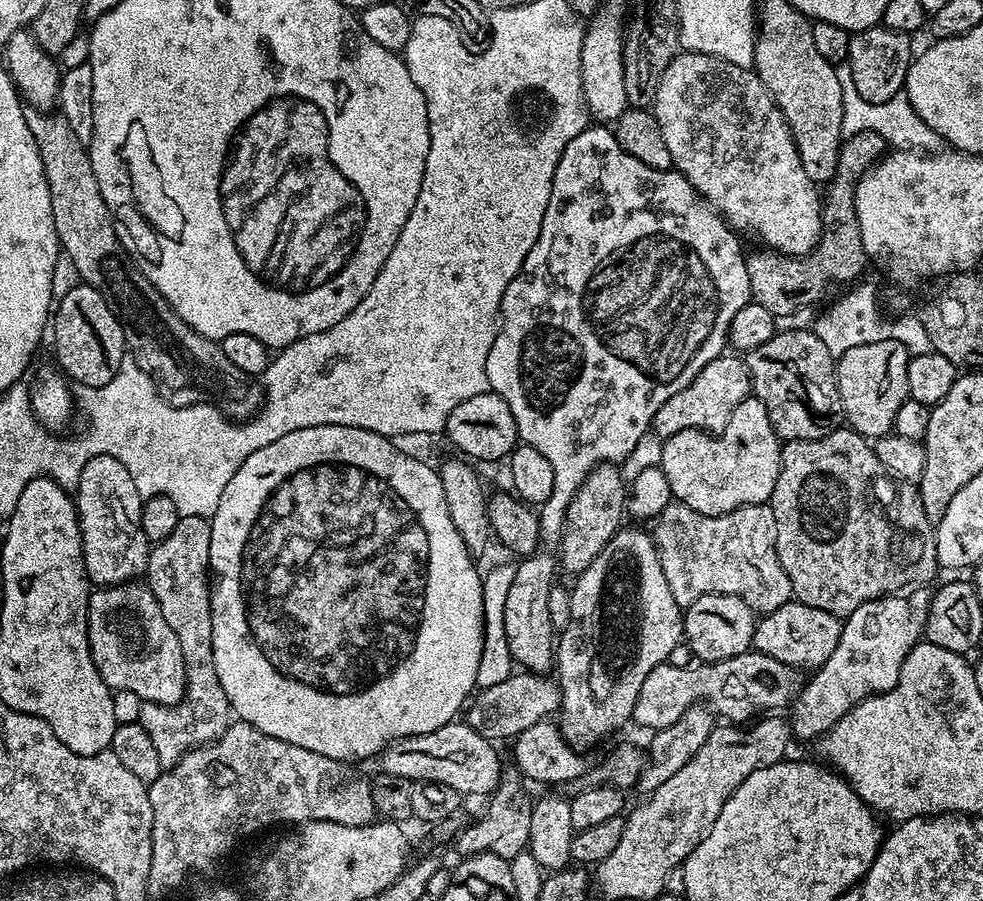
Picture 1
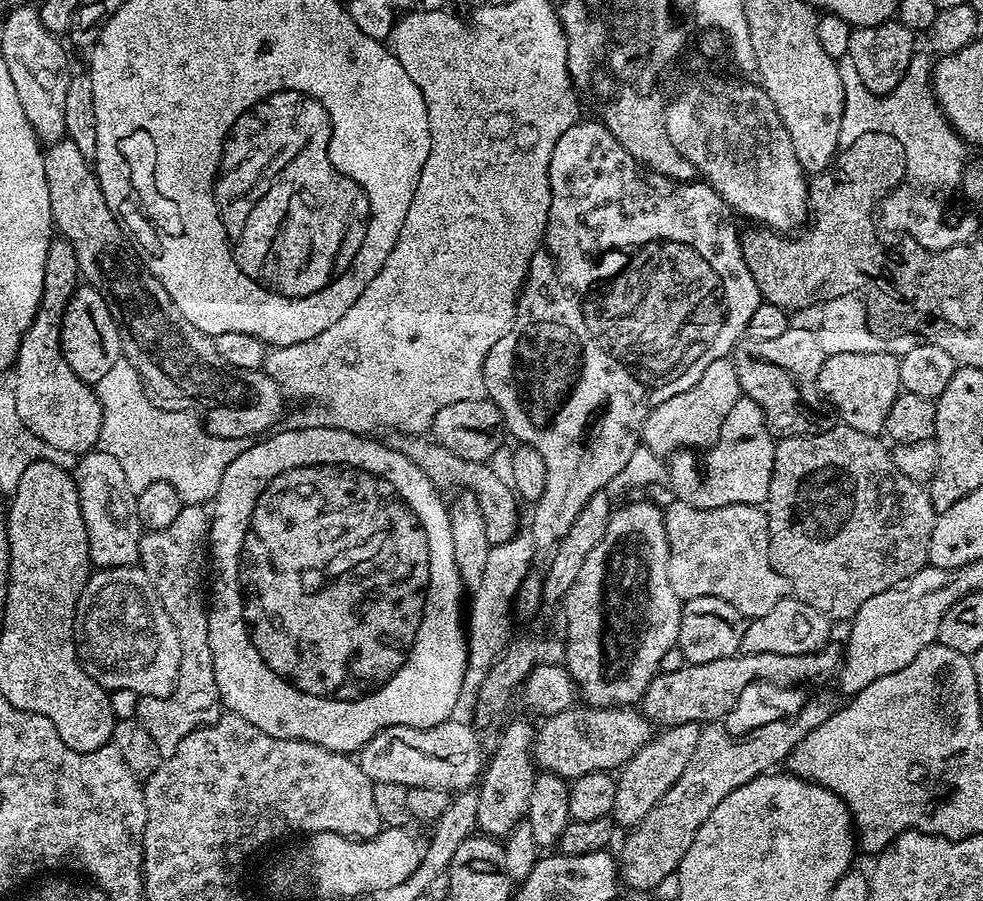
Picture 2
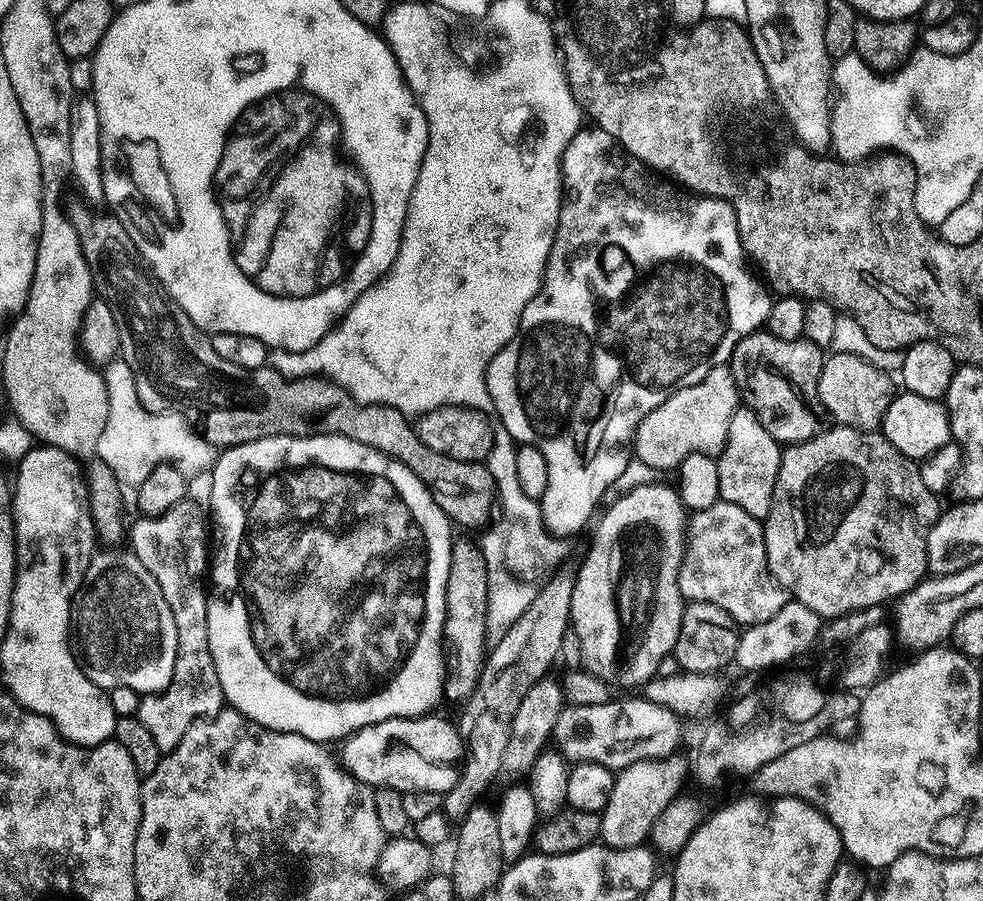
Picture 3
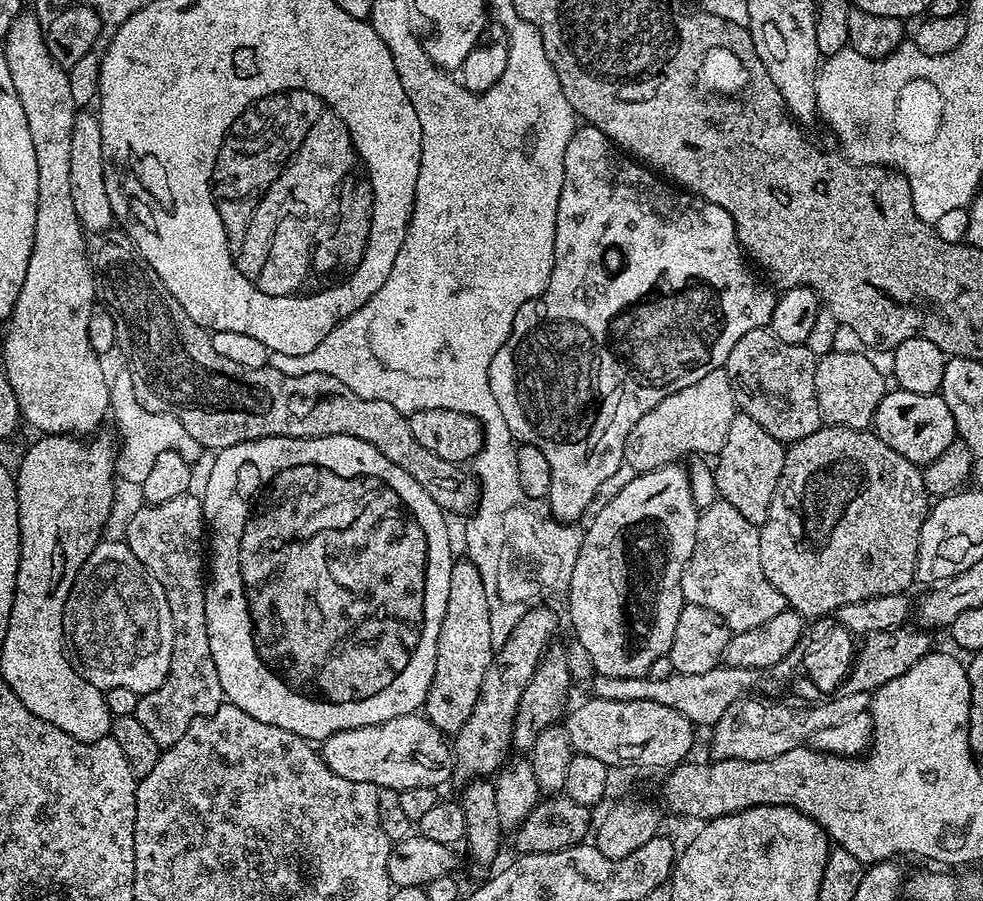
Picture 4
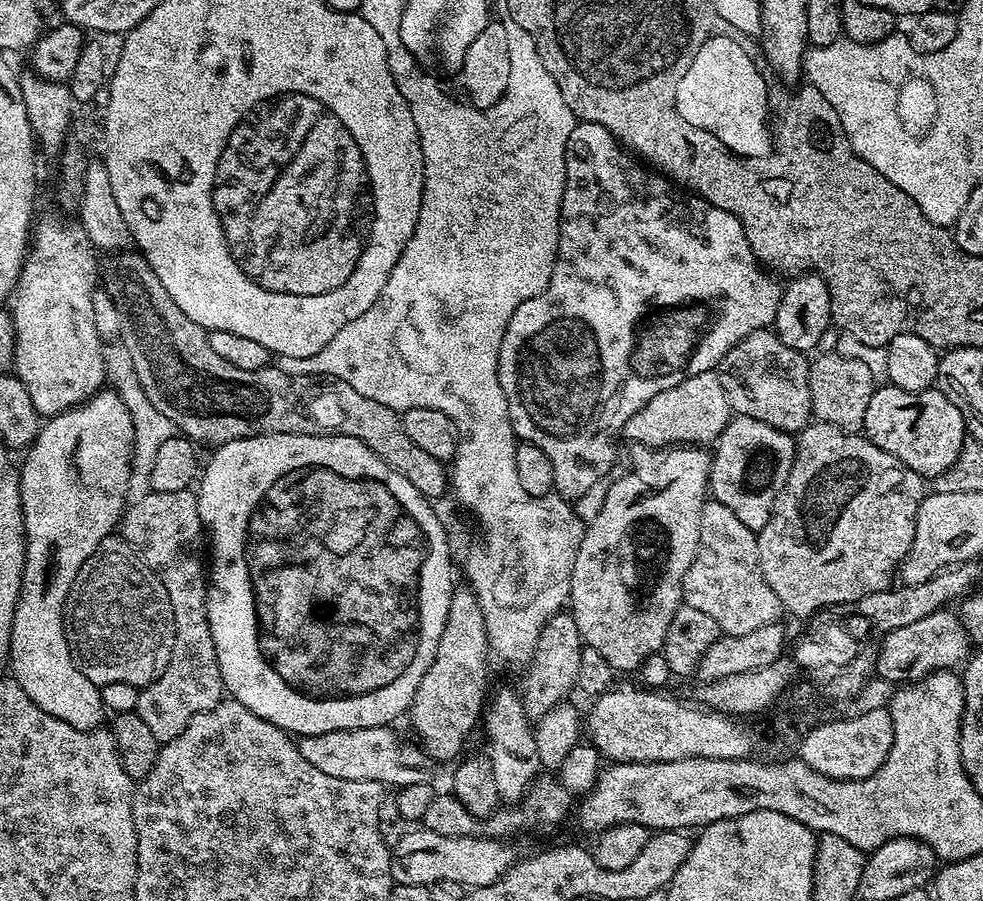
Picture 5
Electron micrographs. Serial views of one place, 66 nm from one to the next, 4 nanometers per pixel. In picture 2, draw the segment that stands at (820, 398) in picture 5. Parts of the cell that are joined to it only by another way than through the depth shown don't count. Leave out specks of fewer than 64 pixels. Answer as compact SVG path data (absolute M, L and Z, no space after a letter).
M885 350L880 353L825 355L824 365L816 379L820 395L831 405L837 417L854 430L862 430L871 436L885 431L884 423L890 414L890 406L894 406L902 391L900 362L890 353Z

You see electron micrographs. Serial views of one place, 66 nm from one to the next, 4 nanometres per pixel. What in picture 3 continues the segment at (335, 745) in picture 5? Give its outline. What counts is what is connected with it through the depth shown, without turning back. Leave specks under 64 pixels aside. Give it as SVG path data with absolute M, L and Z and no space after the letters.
M437 714L390 718L366 726L343 741L344 749L338 752L343 767L356 780L361 780L372 789L396 788L406 793L410 790L434 790L446 793L460 780L462 761L466 756L465 740L455 723L443 720Z

